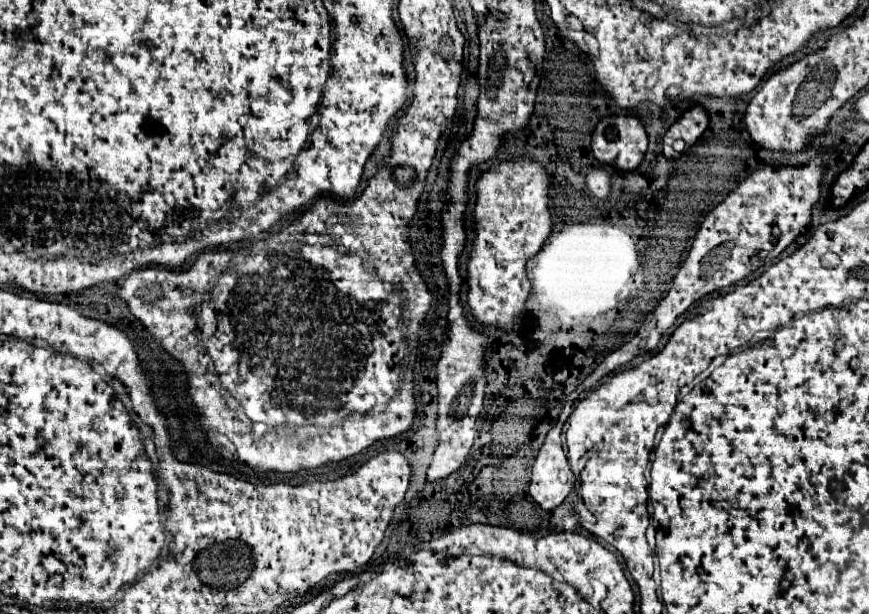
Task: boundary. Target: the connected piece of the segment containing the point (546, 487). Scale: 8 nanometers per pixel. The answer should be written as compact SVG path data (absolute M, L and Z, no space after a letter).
M555 423L553 429L547 433L531 471L529 495L545 511L559 507L575 483L575 475L569 469L559 435L561 423Z

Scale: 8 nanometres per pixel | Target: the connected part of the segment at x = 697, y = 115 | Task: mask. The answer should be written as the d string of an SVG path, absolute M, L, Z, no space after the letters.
M693 105L689 109L685 109L681 113L681 117L669 127L669 131L665 133L663 137L663 153L671 159L675 157L675 151L673 151L673 143L677 139L683 139L687 145L693 145L701 135L703 131L707 129L709 125L709 113L699 107L699 105Z

